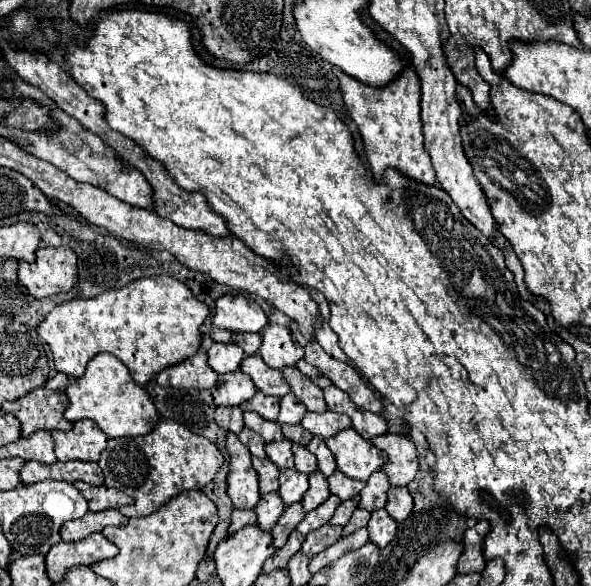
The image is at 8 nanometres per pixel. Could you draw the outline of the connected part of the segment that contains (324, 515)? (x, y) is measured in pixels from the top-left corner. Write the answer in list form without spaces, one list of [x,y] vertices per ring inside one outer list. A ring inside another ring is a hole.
[[[331,495],[331,497],[327,499],[327,503],[319,505],[315,511],[311,511],[311,513],[305,515],[305,519],[299,523],[297,531],[303,533],[303,535],[307,535],[309,531],[313,531],[313,529],[317,529],[317,527],[329,523],[331,515],[335,513],[335,509],[337,509],[339,505],[341,505],[341,499],[339,499],[337,495]]]

